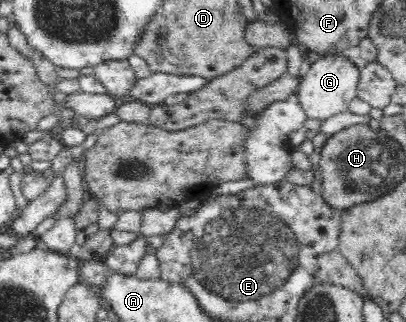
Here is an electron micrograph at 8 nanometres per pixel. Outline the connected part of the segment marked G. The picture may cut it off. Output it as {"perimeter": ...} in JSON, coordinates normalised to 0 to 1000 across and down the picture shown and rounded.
{"perimeter":[[[835,155],[793,168],[773,193],[756,193],[761,220],[739,252],[734,283],[727,289],[734,317],[759,370],[788,376],[808,373],[833,351],[860,345],[860,323],[882,301],[884,211],[855,177],[850,161]]]}

